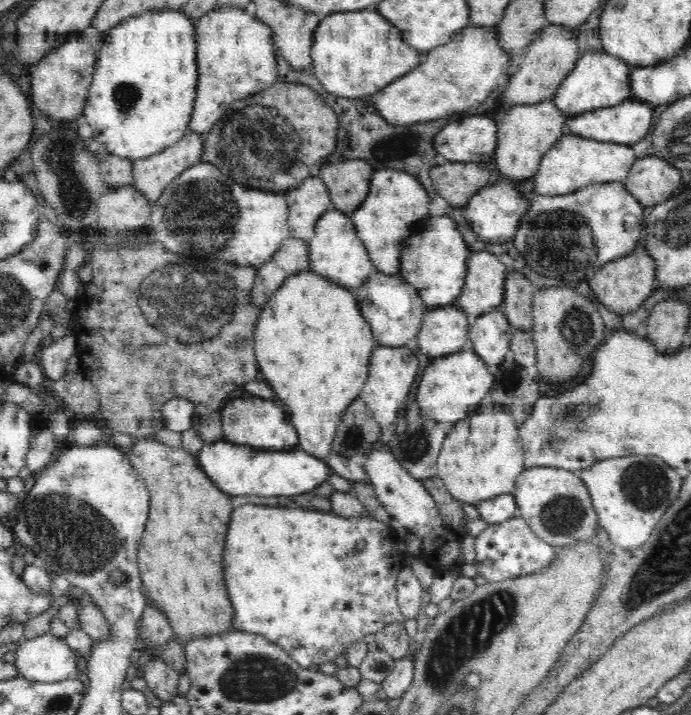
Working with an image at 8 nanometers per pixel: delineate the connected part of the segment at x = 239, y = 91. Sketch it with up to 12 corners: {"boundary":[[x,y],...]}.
{"boundary":[[252,9],[196,20],[199,82],[188,130],[280,77]]}

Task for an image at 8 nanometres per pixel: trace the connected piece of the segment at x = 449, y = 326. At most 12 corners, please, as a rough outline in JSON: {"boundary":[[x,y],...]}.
{"boundary":[[430,307],[414,341],[430,356],[469,346],[472,319],[460,307]]}

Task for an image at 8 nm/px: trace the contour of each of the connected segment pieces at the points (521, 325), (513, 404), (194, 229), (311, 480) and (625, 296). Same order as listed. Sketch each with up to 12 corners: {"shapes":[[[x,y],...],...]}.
{"shapes":[[[510,270],[500,308],[512,329],[533,326],[532,281]],[[511,350],[490,366],[481,405],[504,406],[520,428],[540,397]],[[182,171],[149,222],[172,252],[257,268],[292,237],[285,193]],[[222,440],[198,462],[232,496],[294,496],[328,479],[300,448],[256,452]],[[646,248],[603,264],[591,277],[611,315],[632,314],[656,289]]]}

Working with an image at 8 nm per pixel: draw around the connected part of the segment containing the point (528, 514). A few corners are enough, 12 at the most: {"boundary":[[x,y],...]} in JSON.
{"boundary":[[525,468],[517,515],[550,546],[596,542],[600,521],[574,471]]}

